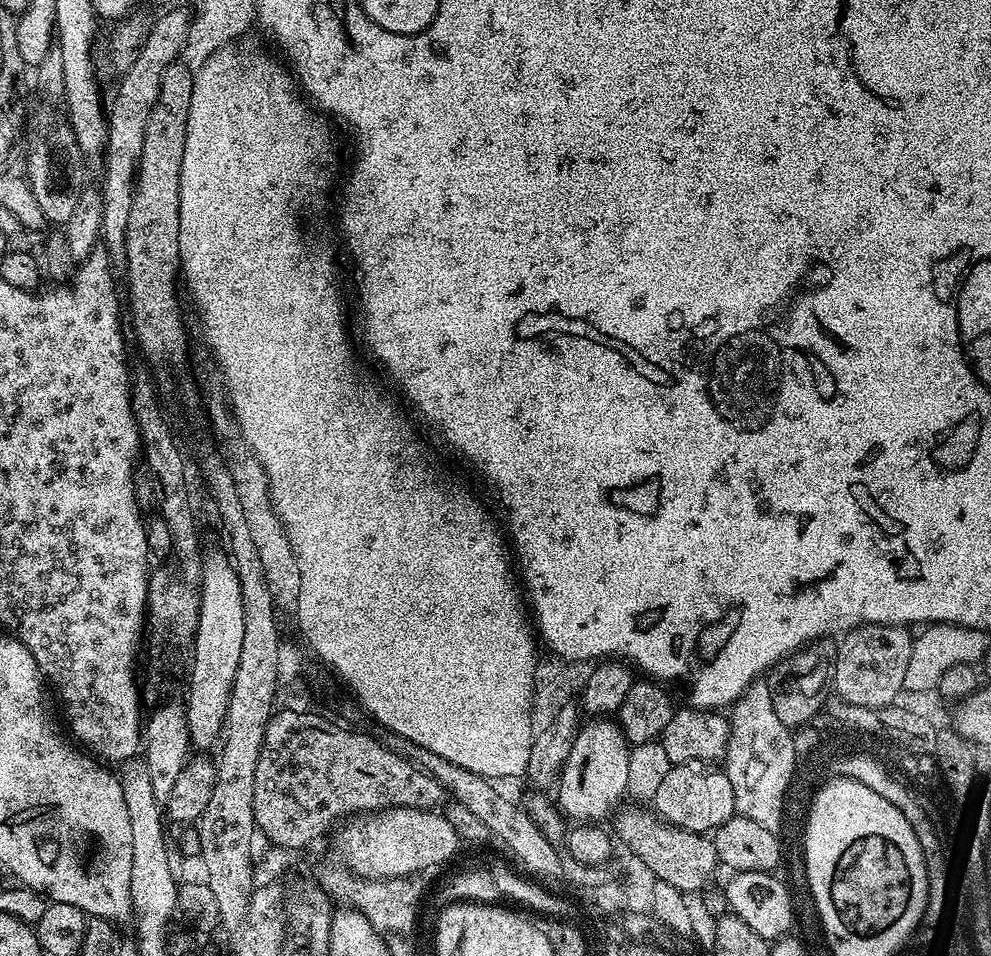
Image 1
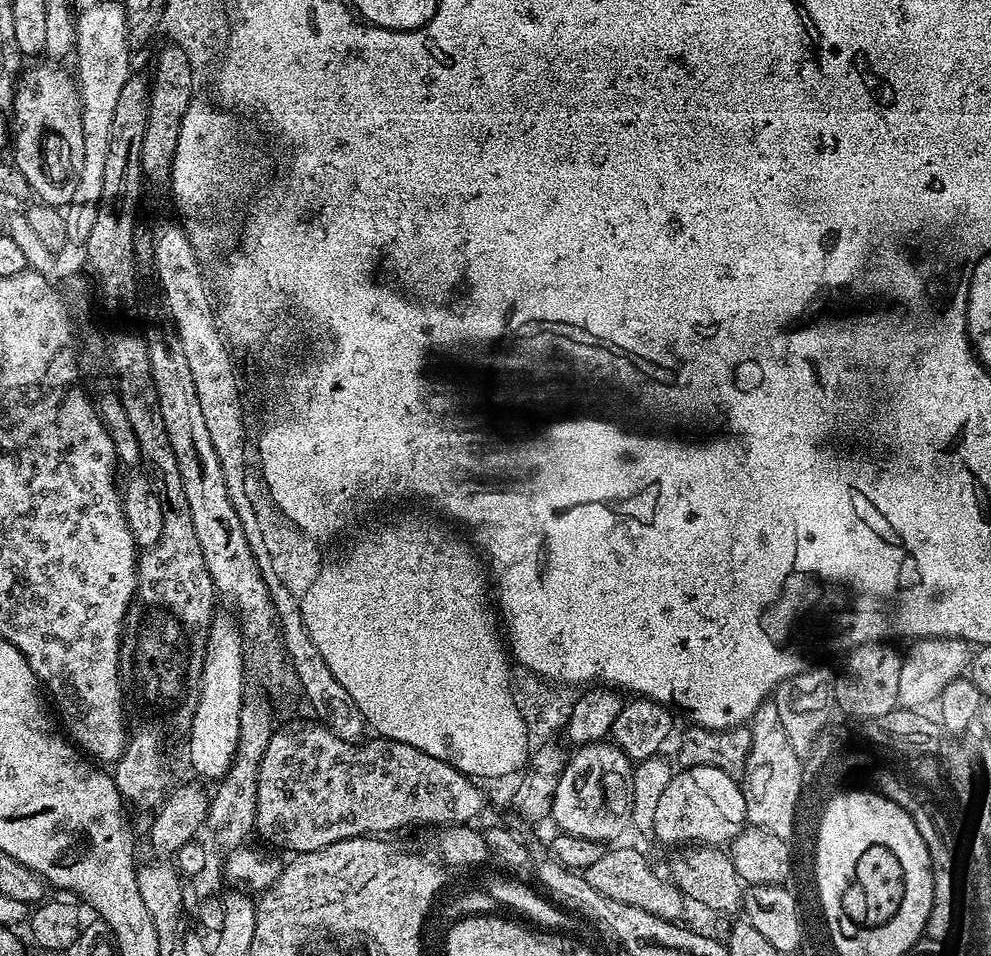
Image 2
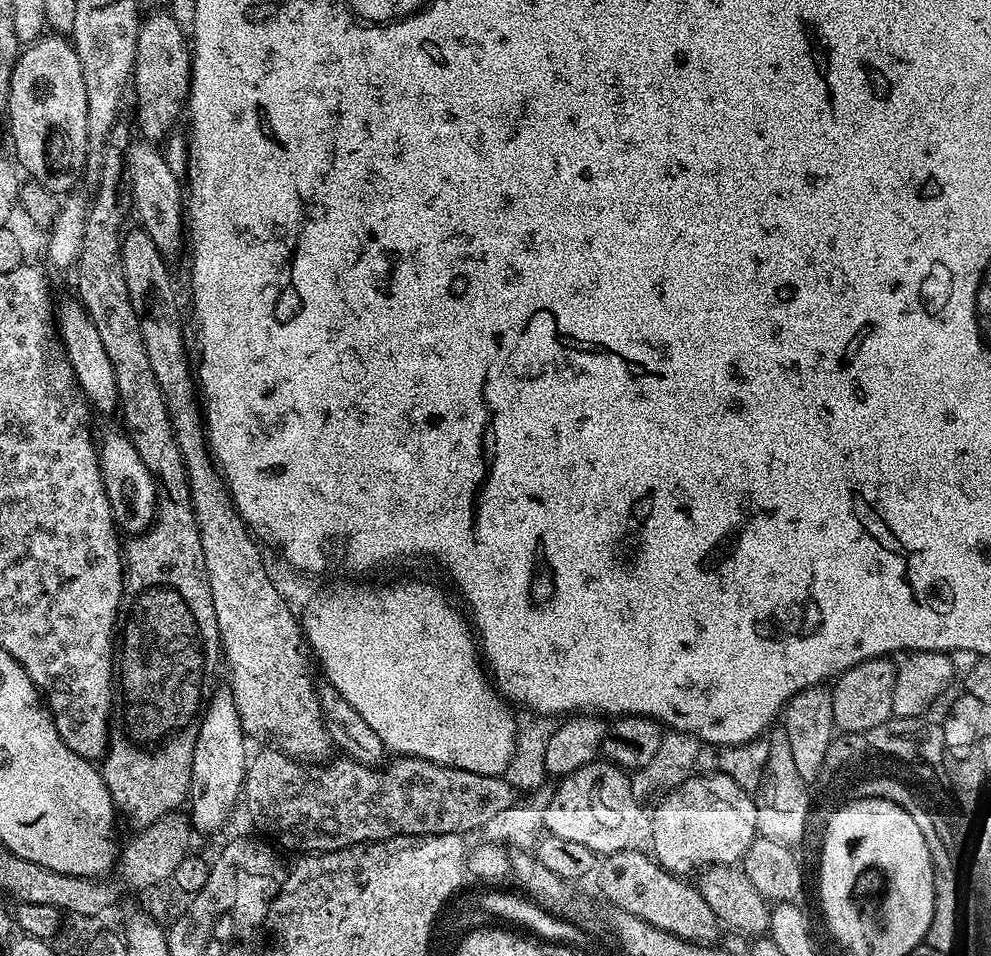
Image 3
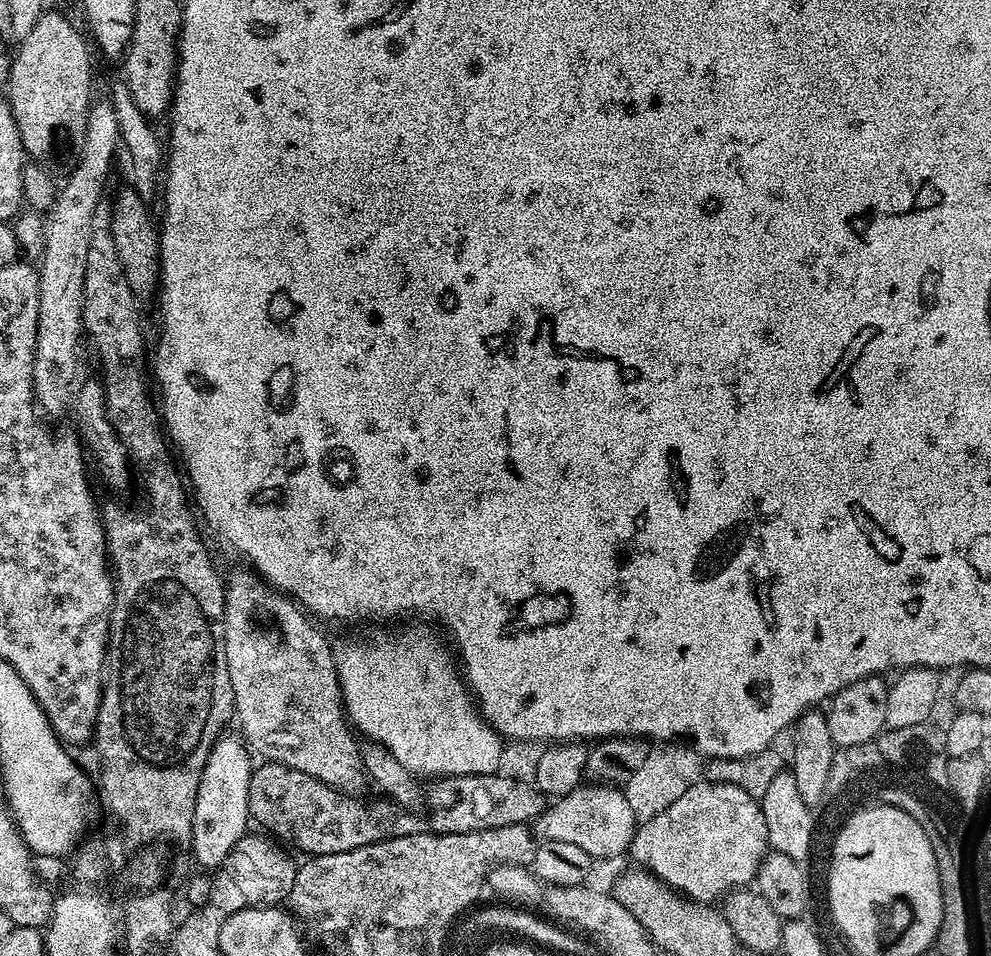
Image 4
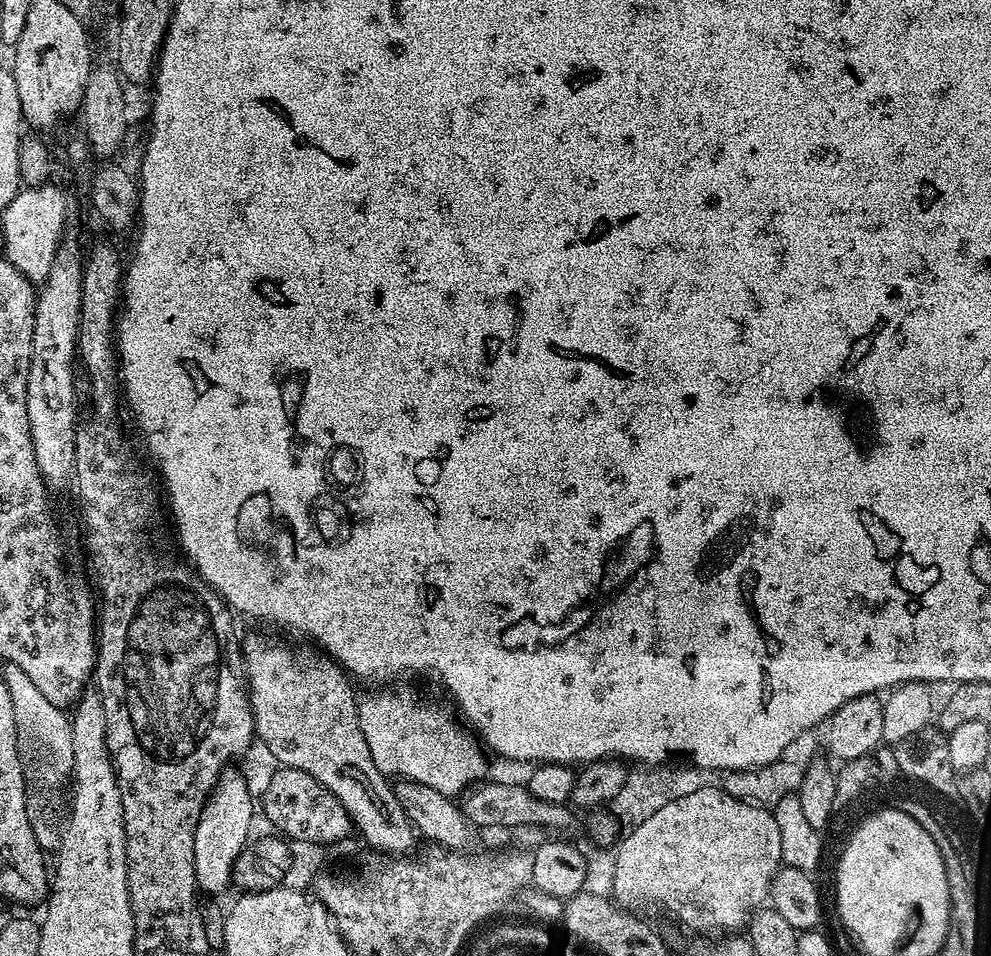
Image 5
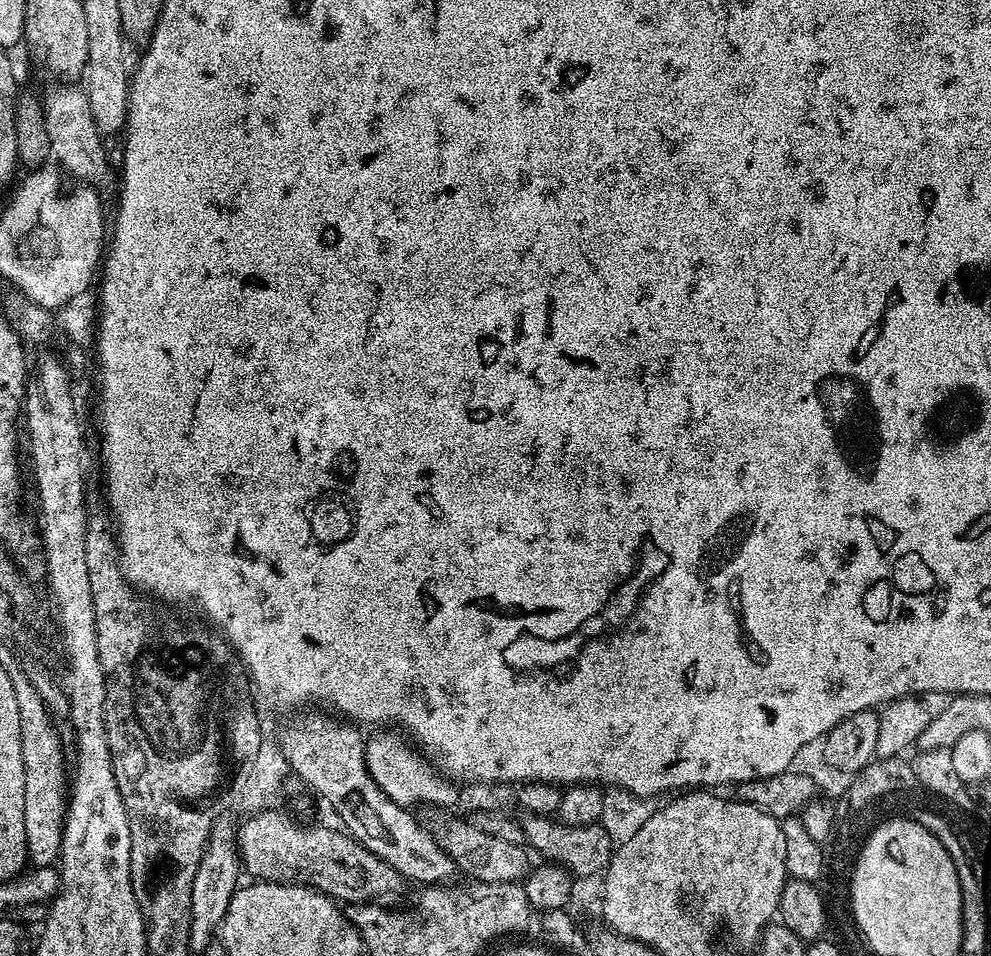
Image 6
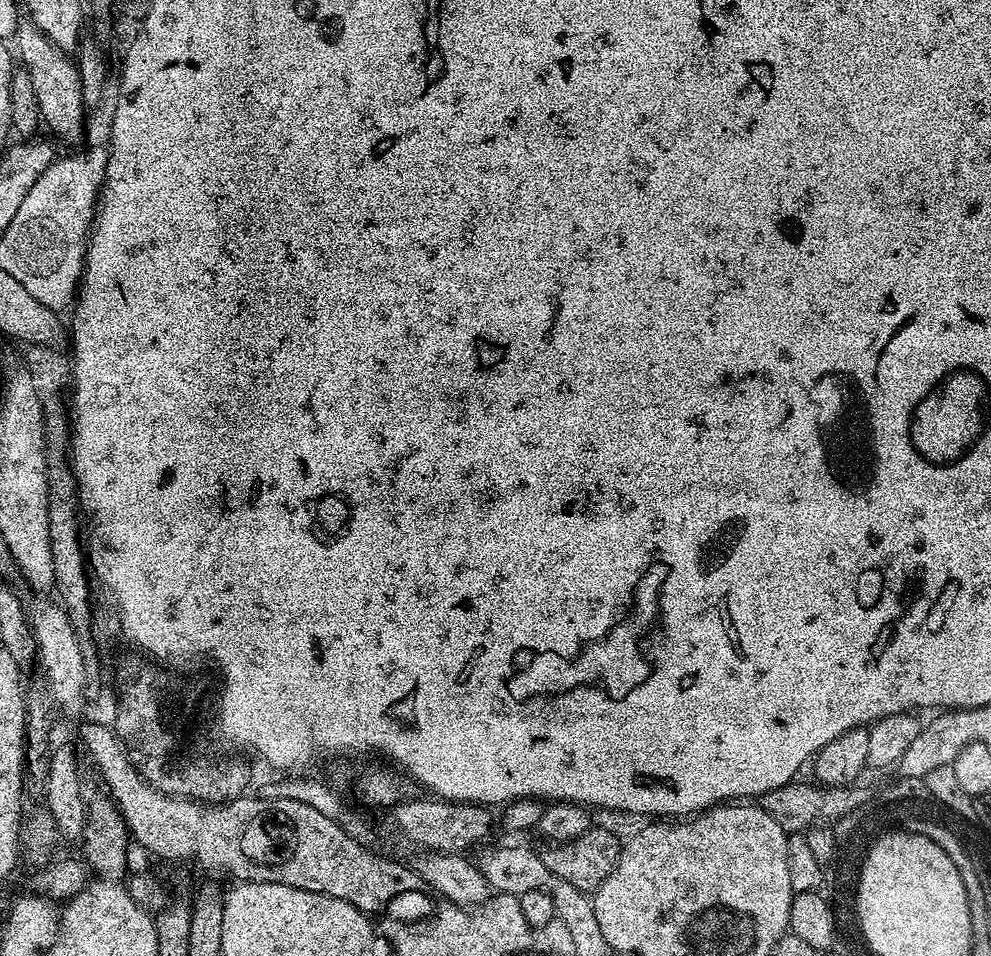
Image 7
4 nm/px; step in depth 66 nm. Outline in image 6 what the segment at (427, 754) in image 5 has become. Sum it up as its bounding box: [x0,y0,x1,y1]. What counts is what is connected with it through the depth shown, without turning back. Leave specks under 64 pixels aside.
[366,731,460,806]

